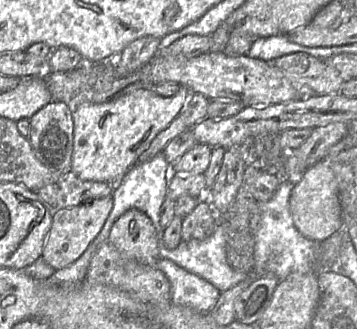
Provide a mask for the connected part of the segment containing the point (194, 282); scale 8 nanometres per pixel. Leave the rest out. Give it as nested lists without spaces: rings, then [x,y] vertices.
[[[160,259],[155,267],[163,272],[170,282],[172,303],[207,312],[217,302],[221,291],[202,277],[169,259]]]

